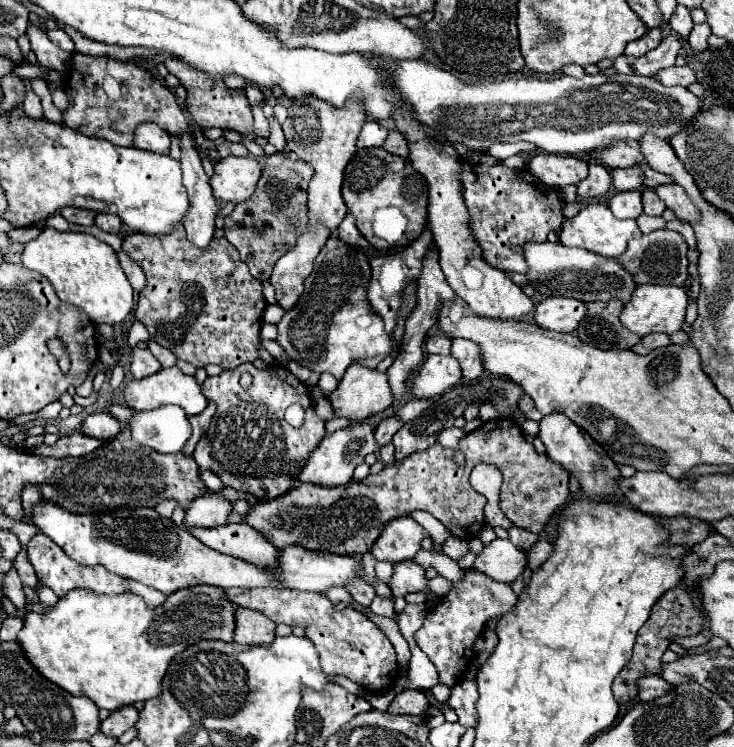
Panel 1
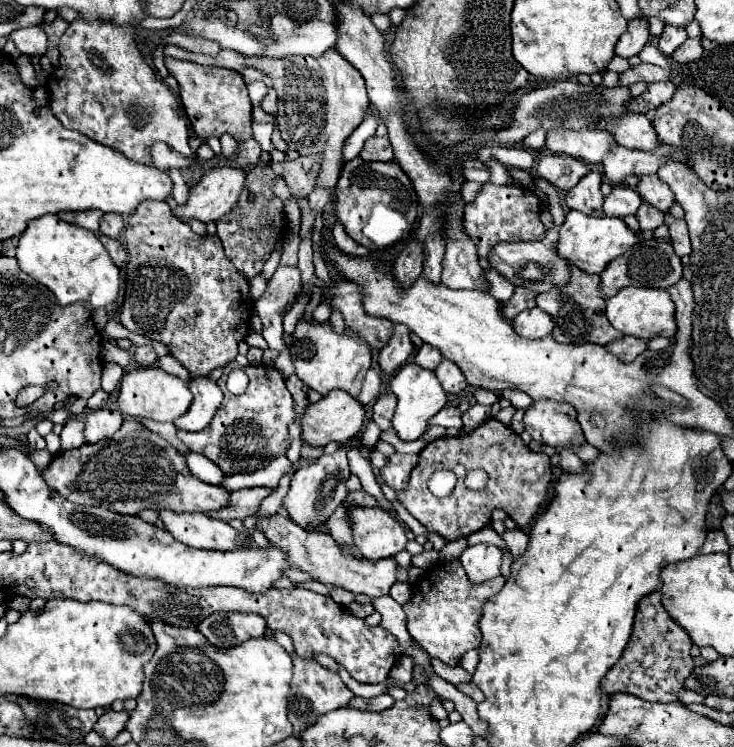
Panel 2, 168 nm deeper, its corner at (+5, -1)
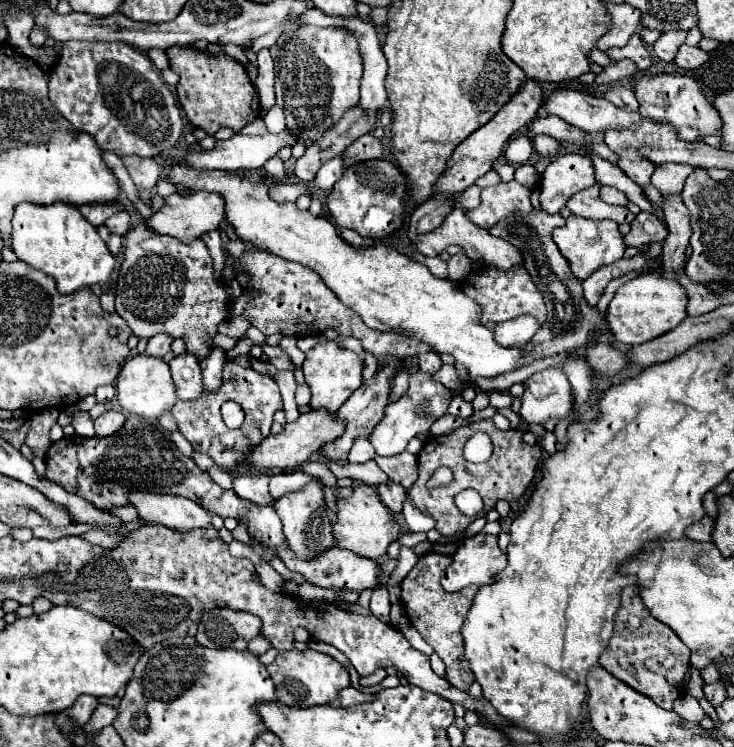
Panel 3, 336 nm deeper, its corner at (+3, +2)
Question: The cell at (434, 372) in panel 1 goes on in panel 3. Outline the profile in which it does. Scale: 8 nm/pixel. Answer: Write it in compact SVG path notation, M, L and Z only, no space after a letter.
M417 372L415 376L411 376L405 398L399 398L397 402L387 404L383 420L377 424L377 428L373 430L373 434L369 438L373 448L375 448L375 452L379 456L395 456L395 454L403 452L407 442L413 436L427 432L431 428L431 424L435 420L439 420L447 412L451 398L453 398L451 392L443 384L437 384L429 374Z

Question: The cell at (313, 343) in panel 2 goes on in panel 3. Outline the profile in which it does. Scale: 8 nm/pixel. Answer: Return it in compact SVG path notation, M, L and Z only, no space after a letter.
M327 342L319 344L313 350L305 352L305 362L303 362L303 374L305 382L311 388L311 400L309 408L323 408L327 412L337 412L341 404L361 386L361 360L357 358L355 352L347 348L339 348L337 342Z

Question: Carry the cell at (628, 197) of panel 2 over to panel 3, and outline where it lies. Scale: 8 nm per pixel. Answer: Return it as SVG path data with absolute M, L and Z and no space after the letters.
M601 186L601 200L609 202L609 204L617 204L617 206L625 206L627 204L627 196L623 192L619 192L613 186Z

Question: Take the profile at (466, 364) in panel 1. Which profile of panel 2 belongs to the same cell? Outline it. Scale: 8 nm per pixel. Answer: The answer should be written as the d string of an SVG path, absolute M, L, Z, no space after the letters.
M443 359L443 361L437 365L435 373L439 375L439 381L443 383L445 391L451 393L451 395L459 395L459 393L463 393L463 391L469 387L469 385L467 385L467 379L463 377L463 371L461 371L455 363L451 363L451 361L447 361L447 359Z

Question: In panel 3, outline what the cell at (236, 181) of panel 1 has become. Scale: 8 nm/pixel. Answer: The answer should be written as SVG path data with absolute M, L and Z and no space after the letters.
M195 192L191 196L173 194L173 196L165 198L165 204L149 218L147 226L155 234L165 234L165 236L173 236L181 242L191 242L209 230L217 230L223 222L223 216L225 216L225 202L221 200L221 196L217 196L213 192Z

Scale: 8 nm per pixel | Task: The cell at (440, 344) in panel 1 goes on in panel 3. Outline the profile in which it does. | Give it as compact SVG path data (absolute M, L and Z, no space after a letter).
M435 352L419 354L419 370L421 370L421 372L435 374L441 366L443 366L443 362L441 362L441 356L439 356L439 354L435 354Z

